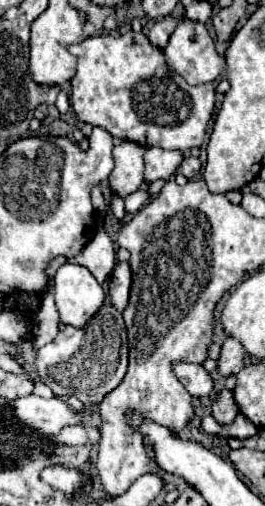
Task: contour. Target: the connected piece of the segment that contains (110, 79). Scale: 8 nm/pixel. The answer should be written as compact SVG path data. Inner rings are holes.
M101 34L83 40L81 44L69 46L69 52L77 58L77 74L71 80L71 106L79 120L89 122L107 130L111 136L121 140L131 140L143 148L159 146L165 150L191 150L199 148L205 140L207 124L215 110L215 86L199 84L191 86L181 76L171 74L165 64L161 50L153 48L145 34Z

